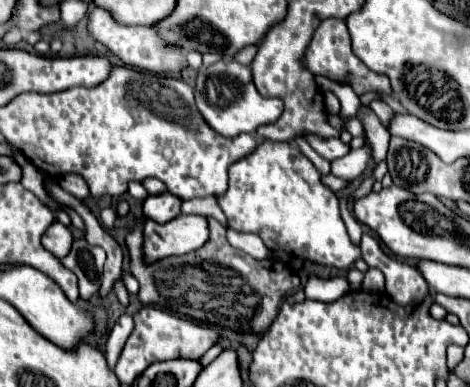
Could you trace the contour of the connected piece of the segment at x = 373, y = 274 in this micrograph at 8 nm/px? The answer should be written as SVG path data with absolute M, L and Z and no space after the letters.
M369 268L363 278L363 290L367 292L383 292L385 290L385 276L377 268Z

